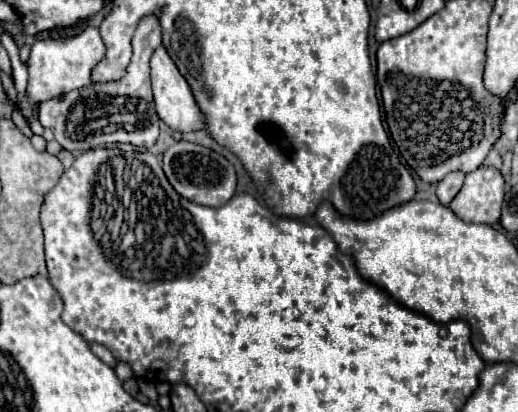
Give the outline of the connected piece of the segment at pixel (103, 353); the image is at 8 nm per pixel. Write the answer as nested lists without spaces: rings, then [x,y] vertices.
[[[90,342],[90,348],[92,348],[92,352],[94,352],[102,362],[106,362],[108,366],[112,366],[112,368],[114,368],[116,360],[114,360],[114,356],[110,354],[110,350],[108,350],[108,348],[104,348],[104,346],[102,346],[102,344],[98,344],[98,342]]]

